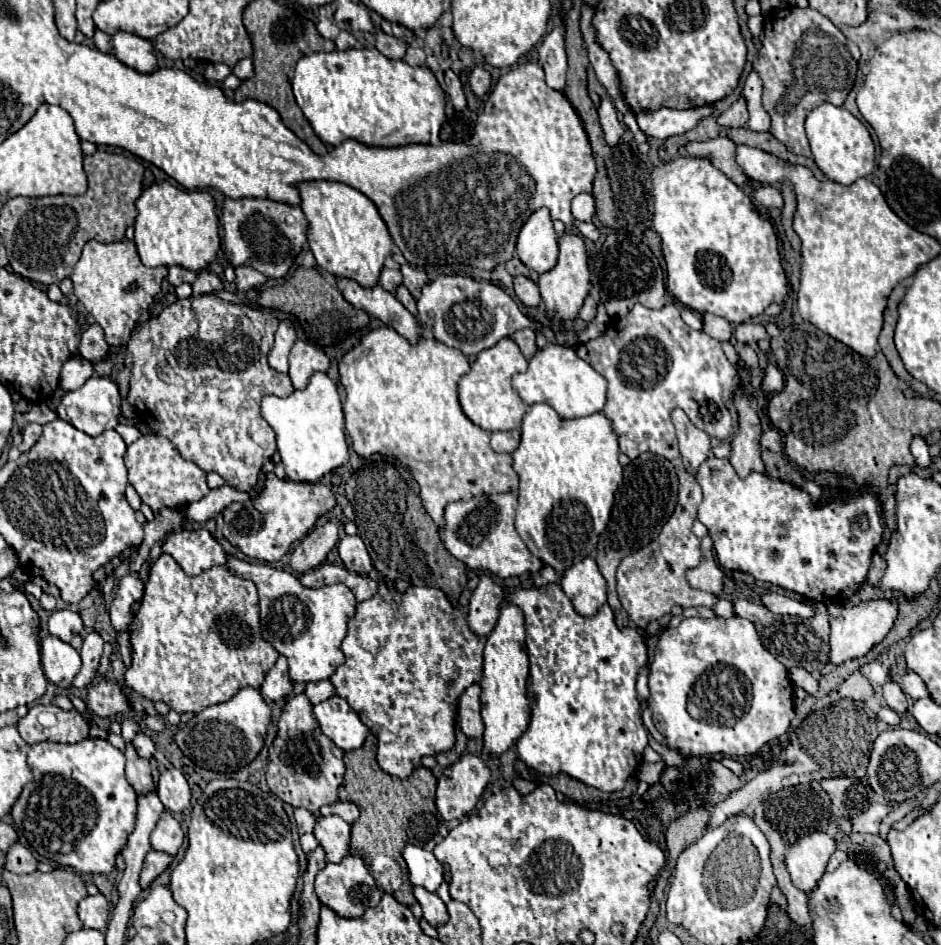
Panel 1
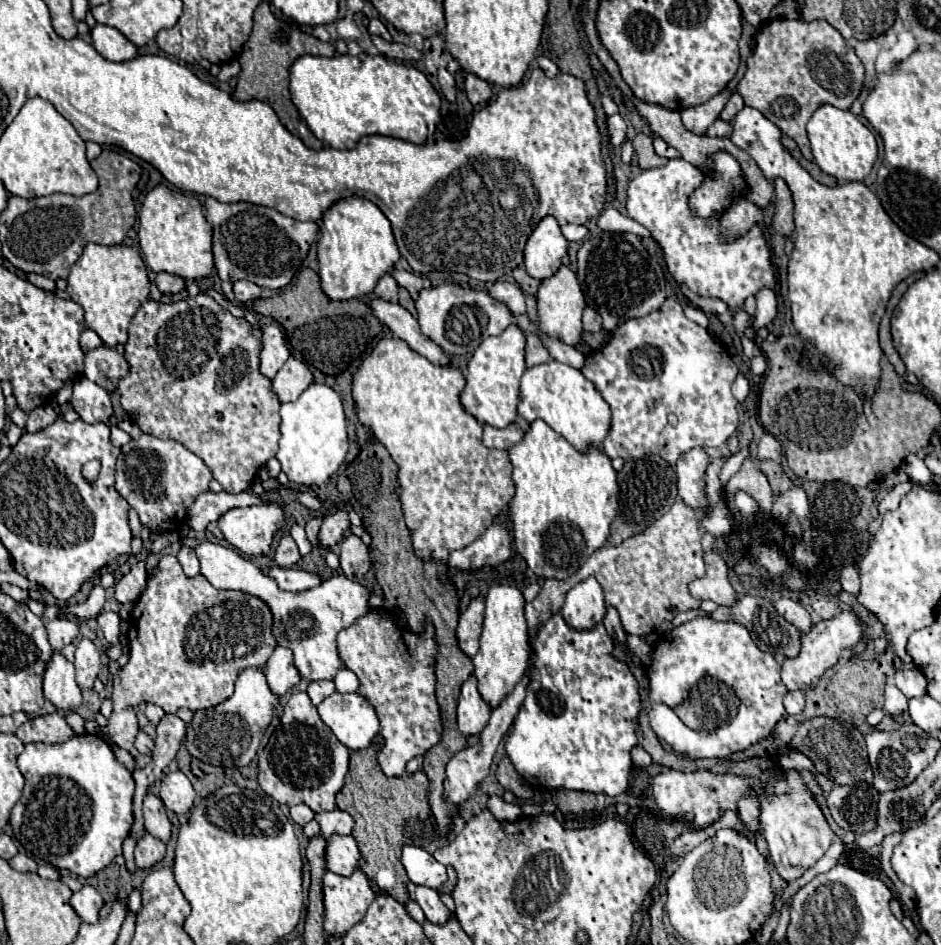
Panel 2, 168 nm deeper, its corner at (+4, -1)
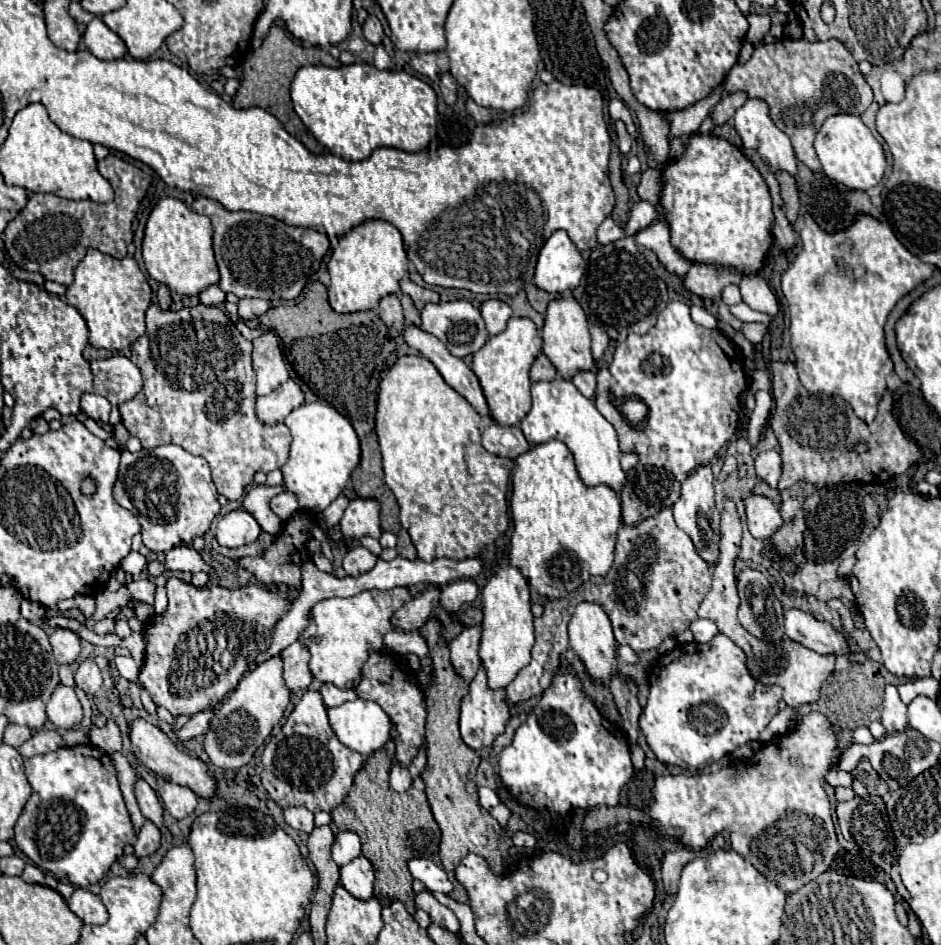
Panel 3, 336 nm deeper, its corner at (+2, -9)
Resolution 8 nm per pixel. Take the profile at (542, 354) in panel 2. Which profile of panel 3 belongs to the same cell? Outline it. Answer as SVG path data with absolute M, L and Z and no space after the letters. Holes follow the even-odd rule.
M544 353L538 355L538 359L534 361L532 369L530 369L530 379L532 383L538 383L538 381L552 381L556 377L556 369L552 367L552 363L548 361L548 357Z

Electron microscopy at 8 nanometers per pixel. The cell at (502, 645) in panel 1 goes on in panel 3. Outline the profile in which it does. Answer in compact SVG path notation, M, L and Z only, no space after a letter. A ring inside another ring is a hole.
M496 551L496 563L492 567L492 575L488 575L486 585L480 591L482 597L482 611L484 611L484 621L482 621L482 641L480 641L480 659L482 665L488 671L488 685L492 689L506 687L512 683L512 679L518 675L518 671L530 663L530 649L534 645L534 617L530 611L530 587L526 577L520 573L518 567L510 565L508 551Z

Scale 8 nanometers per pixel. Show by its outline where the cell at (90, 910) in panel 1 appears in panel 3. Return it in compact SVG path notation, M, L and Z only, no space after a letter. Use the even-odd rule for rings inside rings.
M74 889L72 897L68 899L68 905L88 925L102 925L108 919L106 907L102 905L100 897L86 889Z

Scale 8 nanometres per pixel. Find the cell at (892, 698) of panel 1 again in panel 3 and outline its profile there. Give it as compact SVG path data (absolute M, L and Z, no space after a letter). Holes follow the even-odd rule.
M886 685L884 689L884 701L882 701L882 725L886 727L888 735L906 731L908 727L908 715L906 705L898 697L898 689L894 685Z

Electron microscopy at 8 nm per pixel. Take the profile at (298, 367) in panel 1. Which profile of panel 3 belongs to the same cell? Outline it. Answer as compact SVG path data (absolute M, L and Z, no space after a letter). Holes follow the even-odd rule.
M288 379L270 395L256 399L256 417L264 425L276 425L282 423L288 417L288 413L300 407L302 403L304 403L302 389L292 379Z

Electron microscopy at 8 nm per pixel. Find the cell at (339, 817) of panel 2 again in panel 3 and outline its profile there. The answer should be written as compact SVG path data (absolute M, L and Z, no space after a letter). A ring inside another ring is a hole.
M338 831L336 843L332 847L332 859L344 867L360 855L362 855L362 845L360 845L358 835L352 831Z

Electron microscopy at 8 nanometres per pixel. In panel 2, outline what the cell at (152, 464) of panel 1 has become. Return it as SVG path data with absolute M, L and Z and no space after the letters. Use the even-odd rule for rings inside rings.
M140 435L122 447L116 463L116 489L140 515L140 521L152 531L170 531L186 519L190 503L204 491L212 479L210 469L200 457L190 453L178 441L162 441L152 435Z

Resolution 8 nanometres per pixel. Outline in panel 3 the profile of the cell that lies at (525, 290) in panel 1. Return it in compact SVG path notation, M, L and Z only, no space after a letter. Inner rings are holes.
M488 299L480 305L480 313L482 313L482 319L484 319L484 325L486 325L486 331L490 333L490 337L498 335L502 329L506 329L506 323L508 319L512 317L512 309L502 303L502 301L496 301L496 299Z

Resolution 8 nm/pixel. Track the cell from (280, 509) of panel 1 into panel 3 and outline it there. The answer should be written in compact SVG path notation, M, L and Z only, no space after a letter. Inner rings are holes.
M232 511L216 525L216 539L222 547L242 547L260 535L258 521L246 511Z

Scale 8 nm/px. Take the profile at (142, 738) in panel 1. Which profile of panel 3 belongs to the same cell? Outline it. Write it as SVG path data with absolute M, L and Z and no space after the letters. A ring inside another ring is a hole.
M136 719L130 723L130 743L136 759L150 771L162 775L168 781L174 781L178 785L190 787L198 797L202 799L212 799L216 795L216 779L208 773L208 767L202 759L188 755L184 749L180 749L166 733L162 733L156 725Z

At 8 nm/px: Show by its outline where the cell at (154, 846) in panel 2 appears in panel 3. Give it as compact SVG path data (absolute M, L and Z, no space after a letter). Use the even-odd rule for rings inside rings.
M144 821L140 833L138 833L138 841L134 843L134 855L136 857L146 857L150 853L154 853L160 845L160 831L152 821Z

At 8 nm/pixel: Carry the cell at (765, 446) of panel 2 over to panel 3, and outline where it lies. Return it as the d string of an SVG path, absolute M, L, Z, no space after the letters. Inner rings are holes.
M762 451L756 457L756 475L770 487L776 487L782 475L782 459L778 451Z

